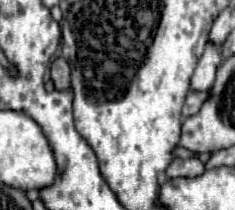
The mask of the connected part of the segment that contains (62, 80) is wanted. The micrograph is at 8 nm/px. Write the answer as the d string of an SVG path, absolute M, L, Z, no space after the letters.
M56 57L52 61L50 73L52 73L52 81L54 81L58 91L64 91L70 87L70 65L66 63L64 57Z

